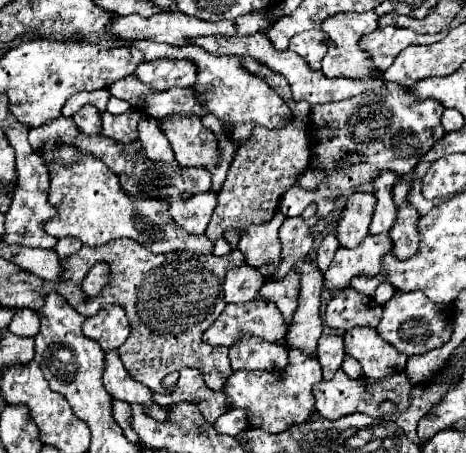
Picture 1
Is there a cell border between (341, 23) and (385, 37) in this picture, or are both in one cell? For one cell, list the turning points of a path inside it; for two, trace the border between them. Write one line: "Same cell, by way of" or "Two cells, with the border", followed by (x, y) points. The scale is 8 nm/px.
Two cells, with the border (379, 27), (370, 32), (370, 34), (362, 36), (359, 45), (370, 57), (371, 65), (381, 73)

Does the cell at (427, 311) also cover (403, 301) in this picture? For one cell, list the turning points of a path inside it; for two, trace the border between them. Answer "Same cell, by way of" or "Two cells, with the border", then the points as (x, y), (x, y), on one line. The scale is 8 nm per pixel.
Same cell, by way of (423, 311)

